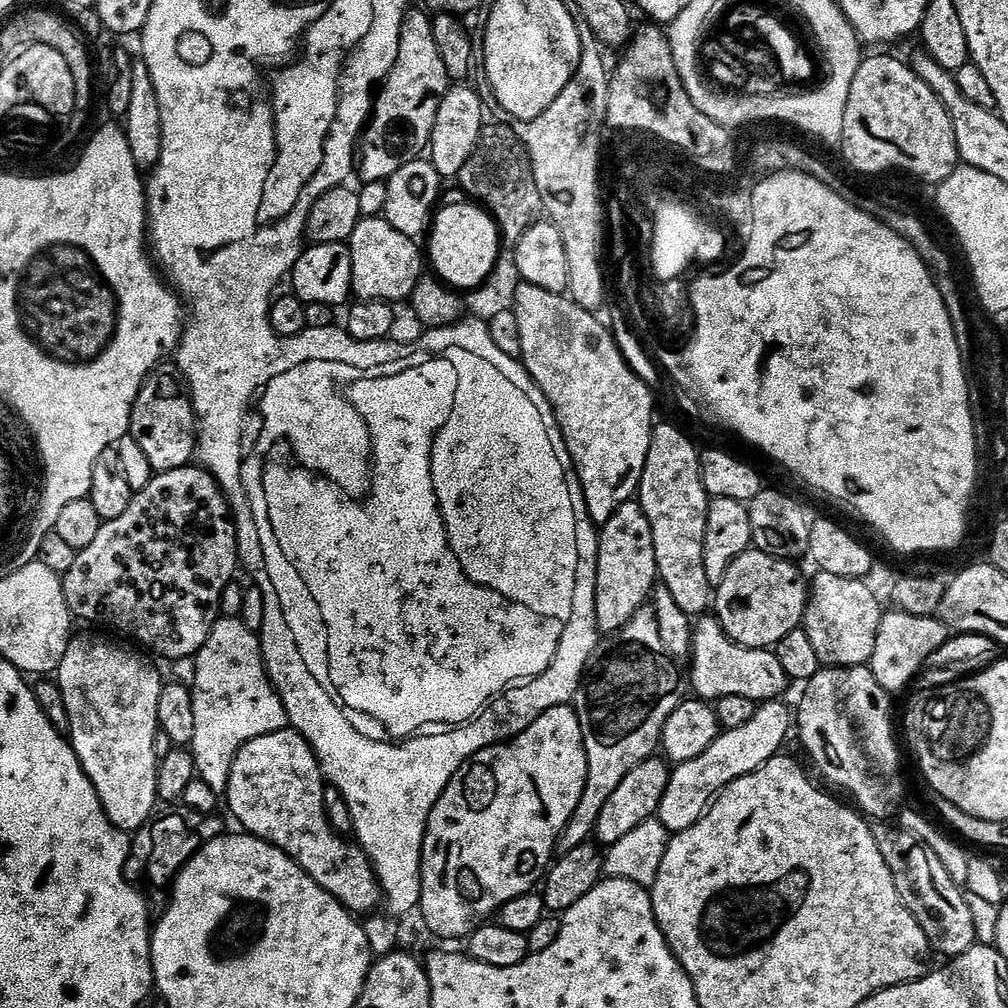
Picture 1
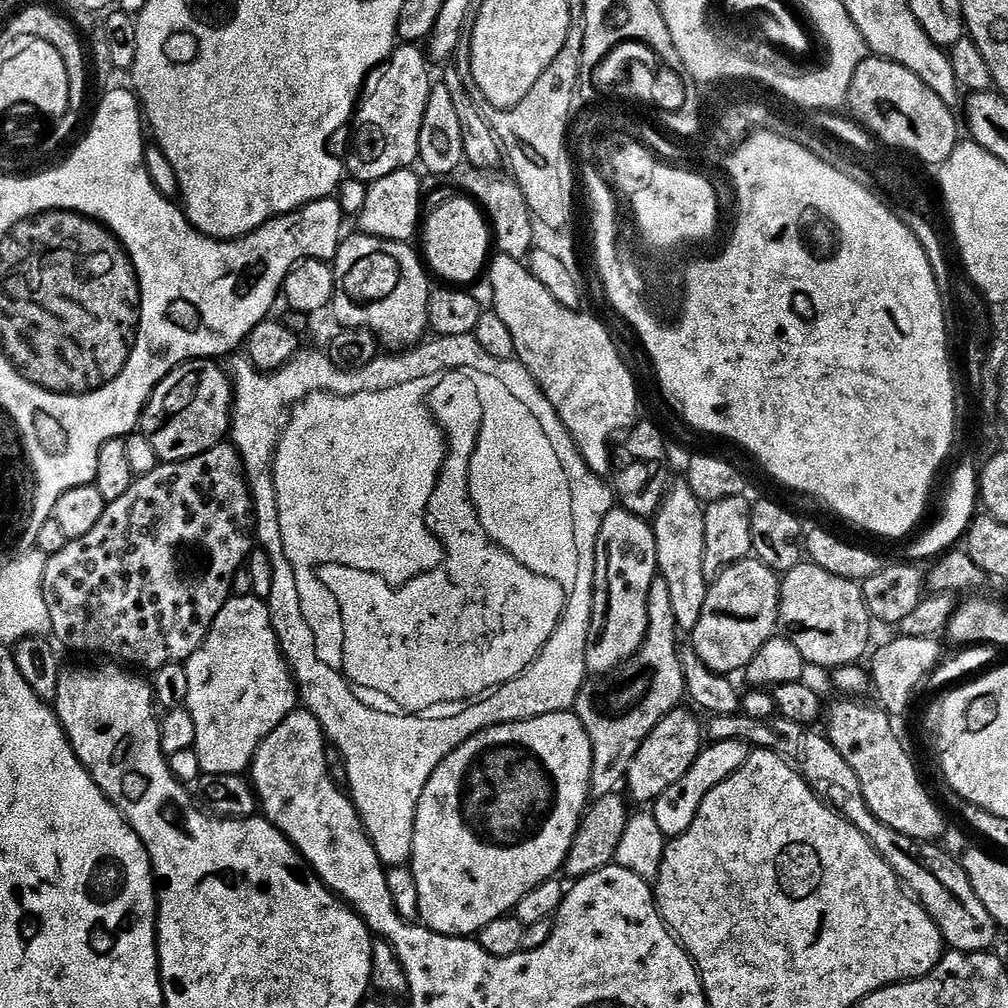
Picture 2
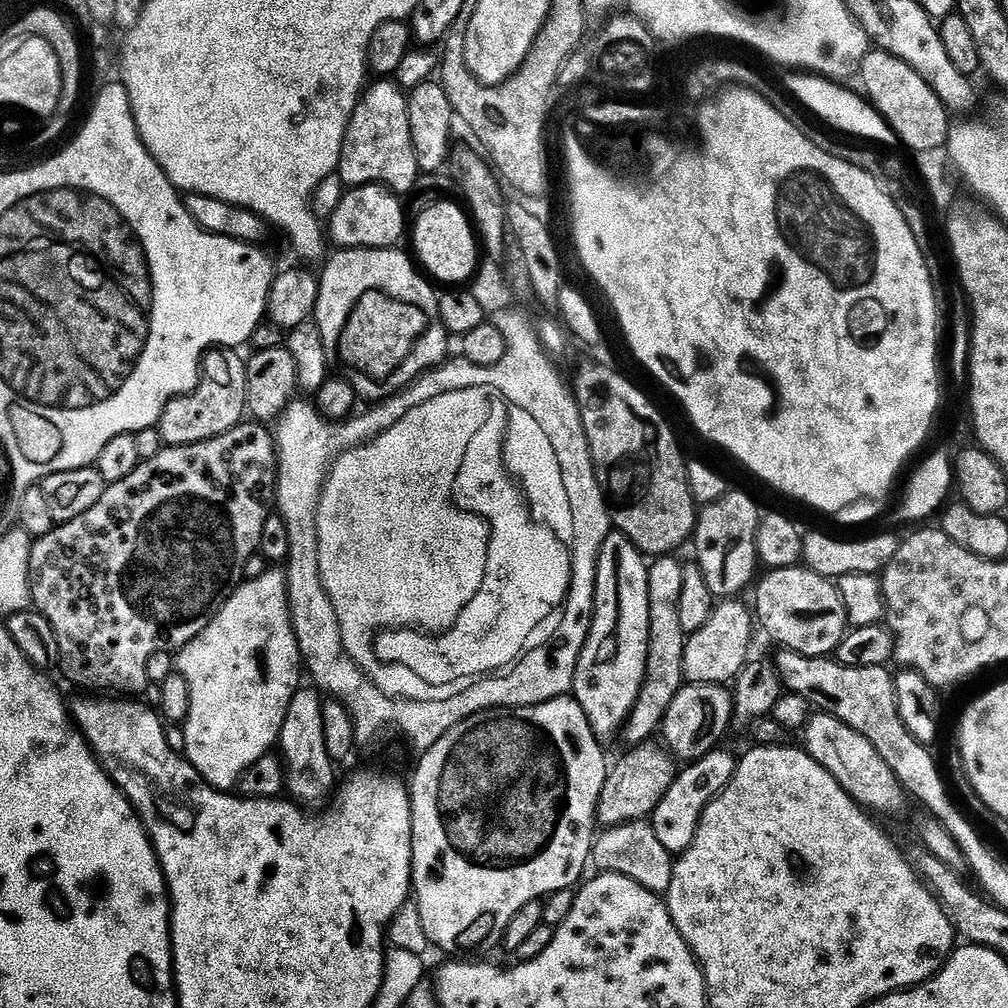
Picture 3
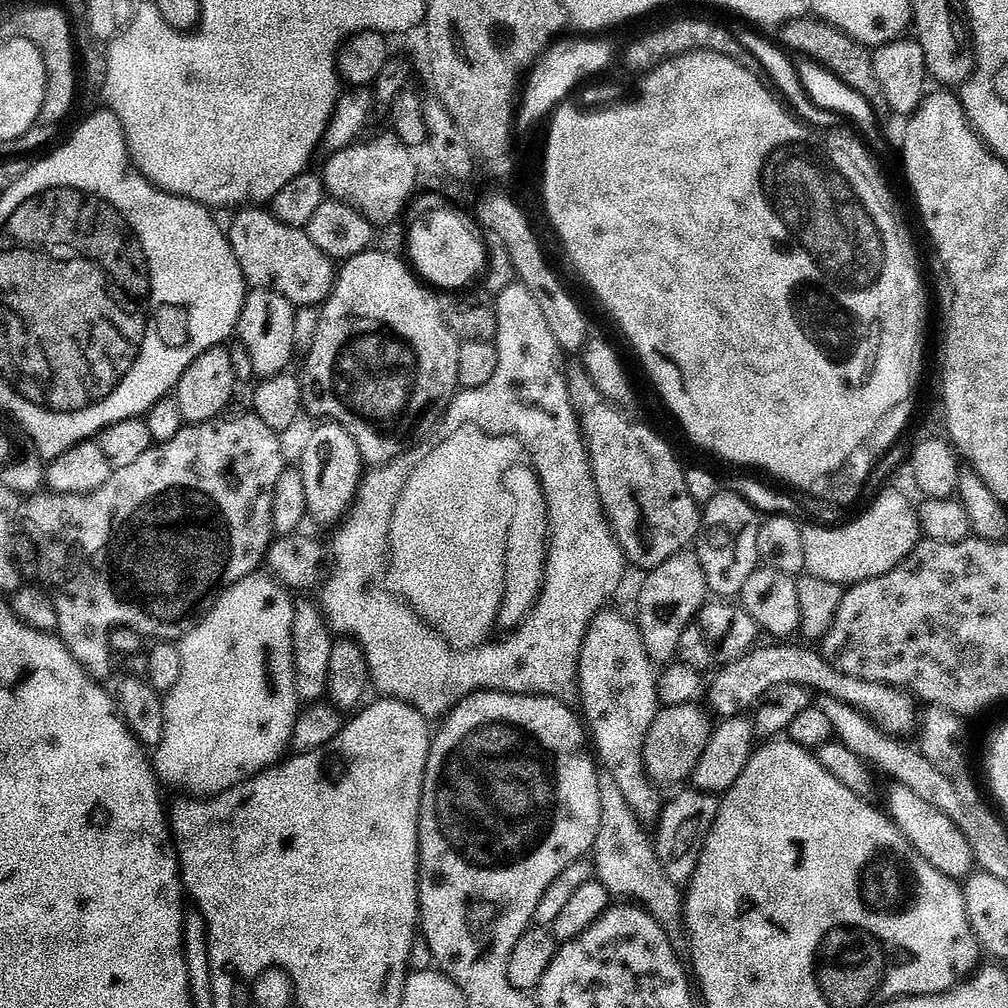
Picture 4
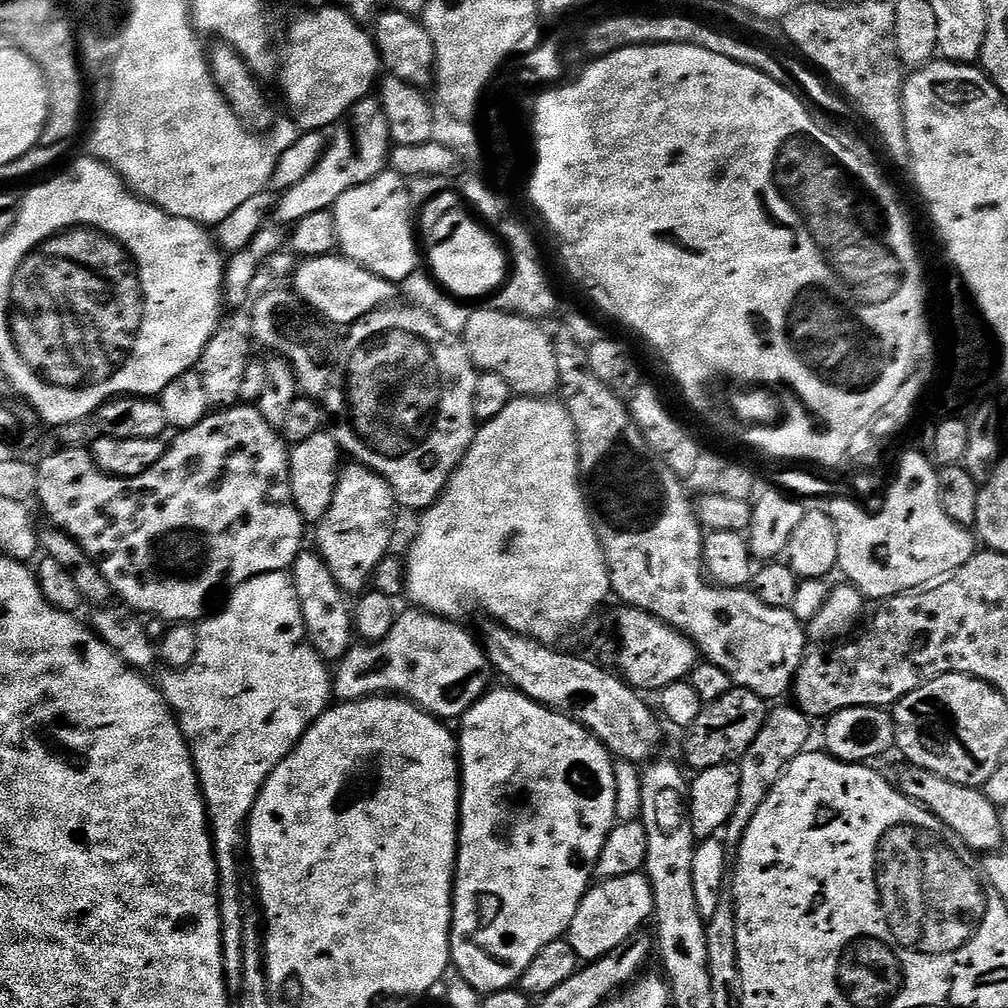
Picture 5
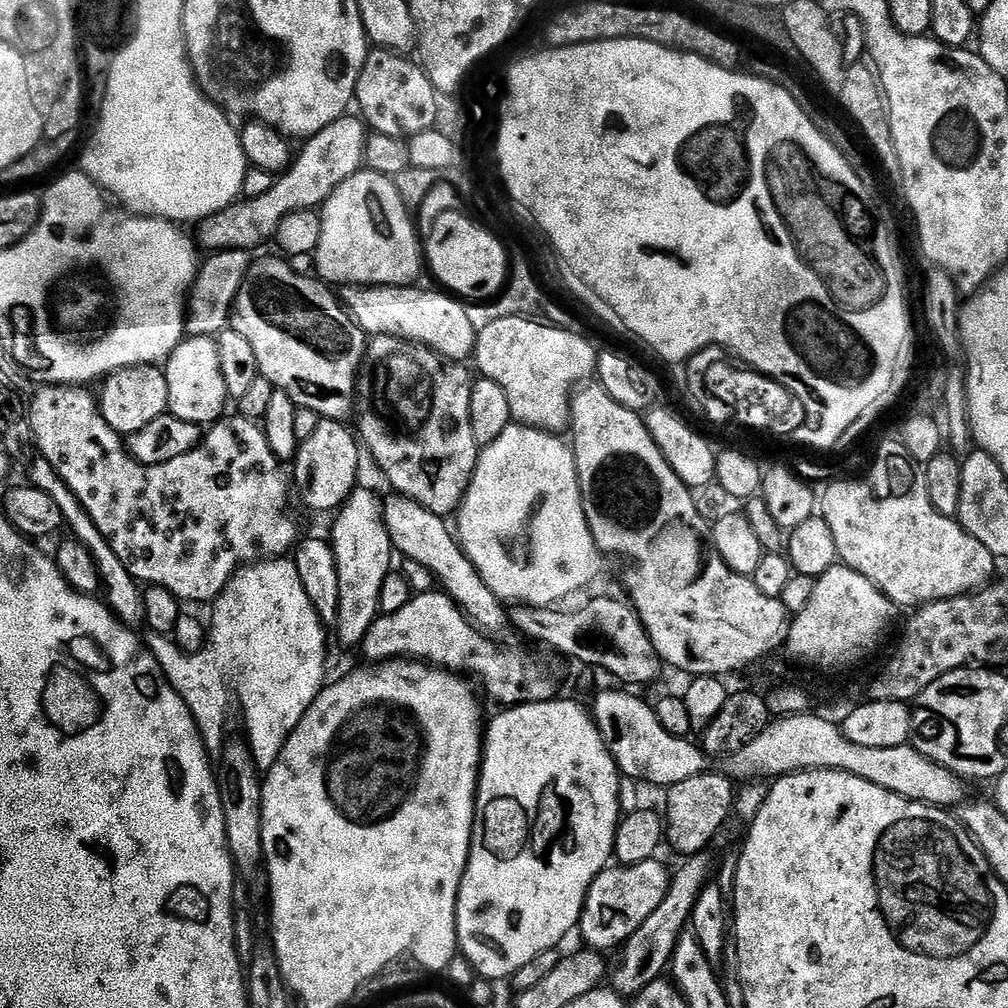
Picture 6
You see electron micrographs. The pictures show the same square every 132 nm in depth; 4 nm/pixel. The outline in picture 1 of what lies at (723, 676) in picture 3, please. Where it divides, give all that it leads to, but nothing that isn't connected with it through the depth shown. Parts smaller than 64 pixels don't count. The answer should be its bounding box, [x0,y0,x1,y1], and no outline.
[714,552,810,650]

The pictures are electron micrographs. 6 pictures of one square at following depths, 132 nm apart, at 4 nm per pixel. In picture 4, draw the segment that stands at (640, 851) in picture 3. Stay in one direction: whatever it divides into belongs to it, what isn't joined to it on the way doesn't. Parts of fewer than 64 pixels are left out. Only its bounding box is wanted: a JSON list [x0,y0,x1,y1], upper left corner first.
[594,771,690,958]

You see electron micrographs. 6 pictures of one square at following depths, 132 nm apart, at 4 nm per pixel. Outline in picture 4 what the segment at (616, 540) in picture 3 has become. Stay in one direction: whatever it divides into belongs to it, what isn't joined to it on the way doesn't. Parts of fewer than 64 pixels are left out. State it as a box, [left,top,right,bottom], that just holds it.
[578,610,662,826]

